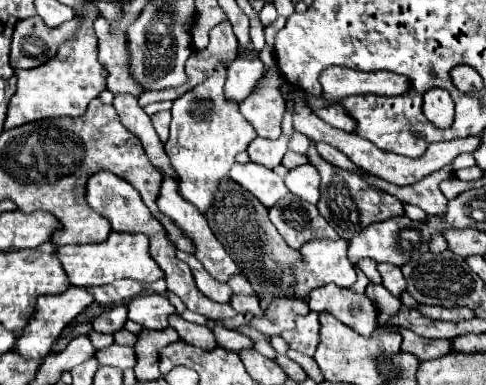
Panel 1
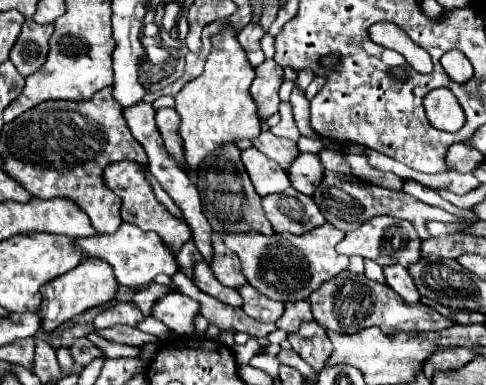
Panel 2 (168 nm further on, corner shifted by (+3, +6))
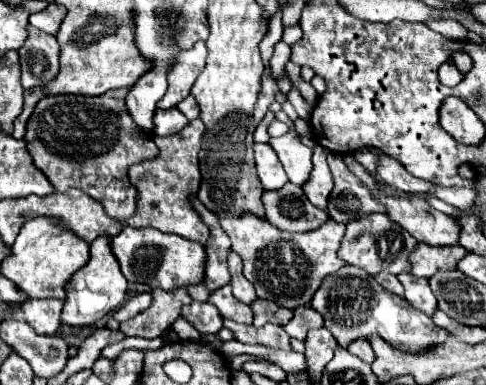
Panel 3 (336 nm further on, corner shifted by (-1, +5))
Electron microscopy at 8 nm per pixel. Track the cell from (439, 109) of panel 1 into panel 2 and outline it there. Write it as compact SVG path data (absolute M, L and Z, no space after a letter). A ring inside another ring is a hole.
M446 88L430 90L424 98L424 108L430 124L438 130L456 132L464 124L464 112L456 96Z

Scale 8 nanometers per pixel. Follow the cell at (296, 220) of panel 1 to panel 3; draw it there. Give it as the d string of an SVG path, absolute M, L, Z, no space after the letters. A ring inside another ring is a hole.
M286 183L282 189L264 191L262 201L266 219L284 231L312 231L328 219L328 215L314 207L304 191L292 183Z

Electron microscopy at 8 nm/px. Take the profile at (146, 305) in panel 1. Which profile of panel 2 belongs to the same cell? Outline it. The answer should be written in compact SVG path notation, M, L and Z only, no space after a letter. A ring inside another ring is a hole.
M178 292L162 296L152 306L152 316L182 336L190 336L194 332L194 314L198 314L198 304Z

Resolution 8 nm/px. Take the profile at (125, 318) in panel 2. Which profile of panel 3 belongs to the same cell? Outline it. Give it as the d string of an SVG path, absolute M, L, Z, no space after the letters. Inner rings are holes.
M158 287L153 289L151 294L152 303L146 311L120 323L120 331L124 335L136 335L144 339L160 337L180 317L182 305L188 305L192 301L186 289L176 289L172 293L166 293Z

